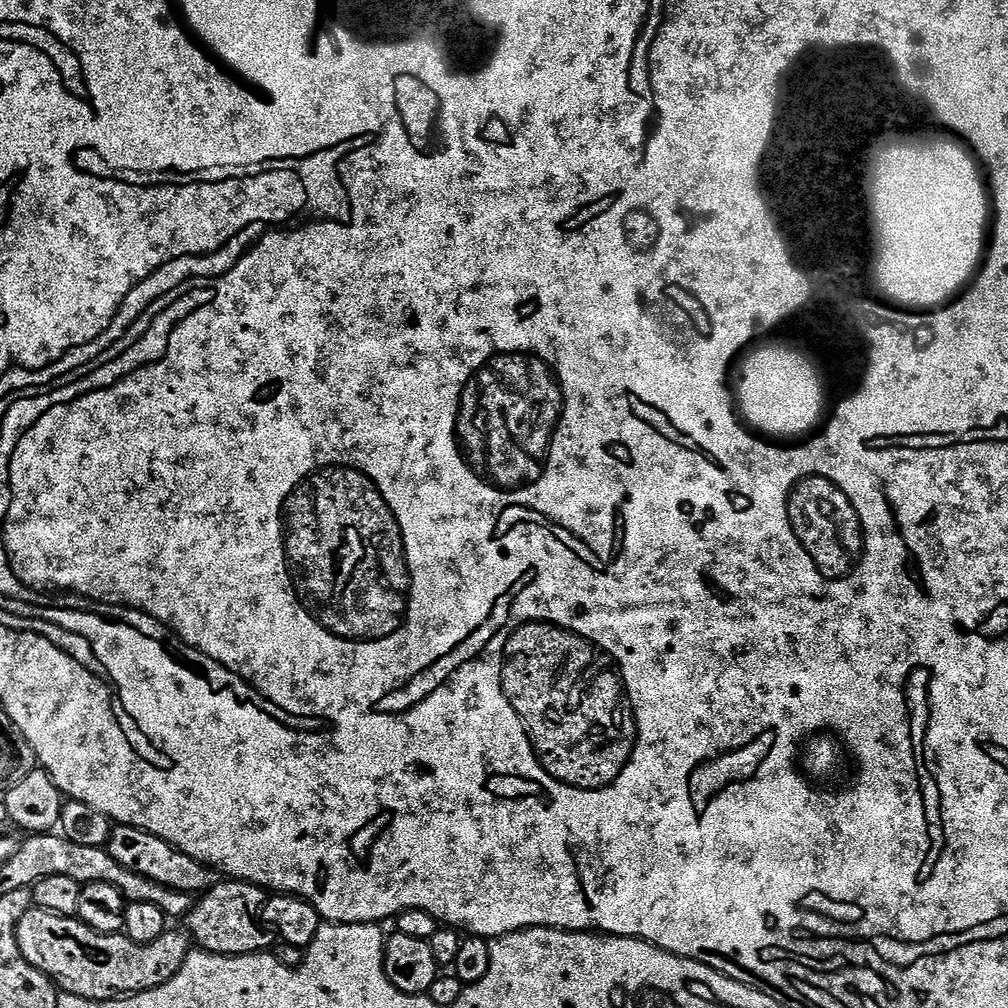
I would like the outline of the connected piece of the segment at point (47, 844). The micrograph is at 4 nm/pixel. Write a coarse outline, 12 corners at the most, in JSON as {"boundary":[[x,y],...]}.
{"boundary":[[32,834],[15,864],[24,882],[66,874],[110,882],[128,902],[185,917],[194,900],[59,834]]}

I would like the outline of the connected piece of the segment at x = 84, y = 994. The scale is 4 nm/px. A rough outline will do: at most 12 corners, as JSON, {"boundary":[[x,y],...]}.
{"boundary":[[35,906],[17,922],[22,958],[91,1000],[169,980],[184,930],[153,944],[102,934]]}

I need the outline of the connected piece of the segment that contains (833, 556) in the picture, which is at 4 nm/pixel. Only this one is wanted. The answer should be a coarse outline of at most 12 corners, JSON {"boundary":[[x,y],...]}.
{"boundary":[[795,478],[785,517],[830,584],[868,557],[866,530],[839,481]]}

